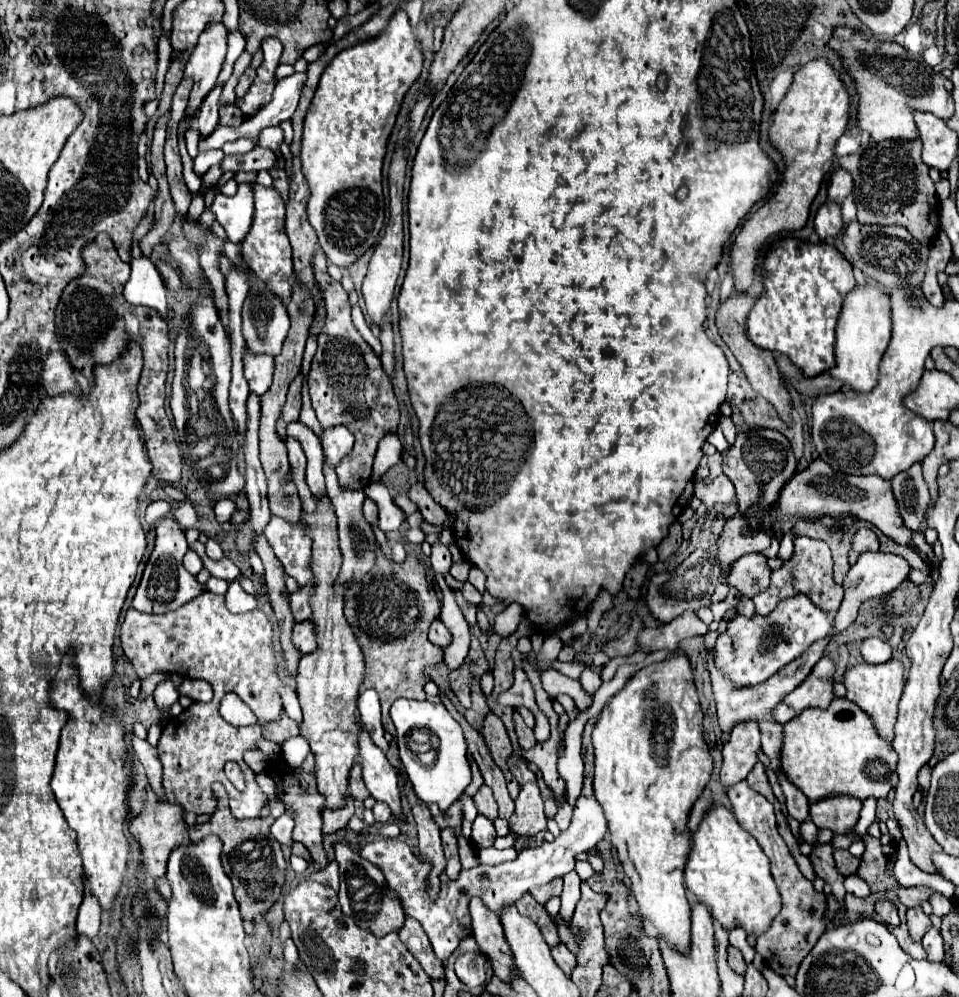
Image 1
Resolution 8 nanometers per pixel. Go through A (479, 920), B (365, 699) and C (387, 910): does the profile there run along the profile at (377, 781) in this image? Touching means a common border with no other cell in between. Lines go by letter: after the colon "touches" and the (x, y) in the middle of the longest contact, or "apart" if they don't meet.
A: apart
B: touches (372, 740)
C: apart

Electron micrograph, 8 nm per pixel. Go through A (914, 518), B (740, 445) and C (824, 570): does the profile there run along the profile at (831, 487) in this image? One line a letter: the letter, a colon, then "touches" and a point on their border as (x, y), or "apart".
A: touches (899, 511)
B: touches (779, 495)
C: apart

